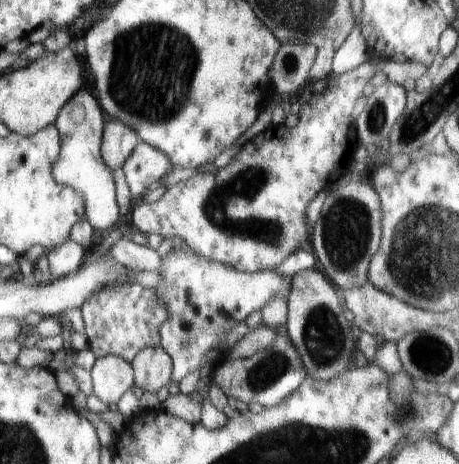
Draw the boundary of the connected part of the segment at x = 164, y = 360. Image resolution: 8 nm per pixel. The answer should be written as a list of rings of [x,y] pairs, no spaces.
[[[144,347],[131,361],[135,385],[142,391],[158,393],[166,383],[171,382],[173,360],[161,347]]]

